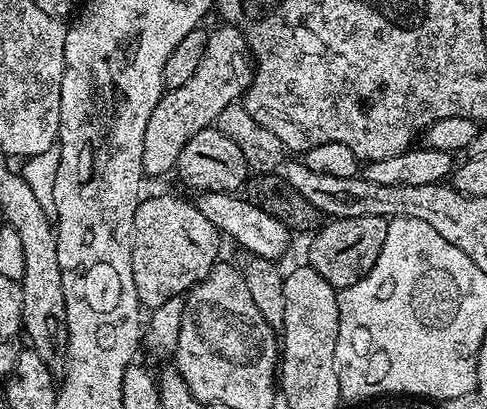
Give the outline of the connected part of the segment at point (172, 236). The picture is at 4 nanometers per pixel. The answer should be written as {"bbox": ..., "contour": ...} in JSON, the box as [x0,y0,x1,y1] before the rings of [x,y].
{"bbox":[131,196,223,310],"contour":[[[146,196],[138,205],[133,216],[133,246],[131,247],[131,271],[135,279],[135,291],[146,310],[158,309],[167,299],[188,294],[193,286],[198,285],[218,264],[221,253],[223,234],[220,229],[197,209],[192,200],[184,201],[181,197]]]}

